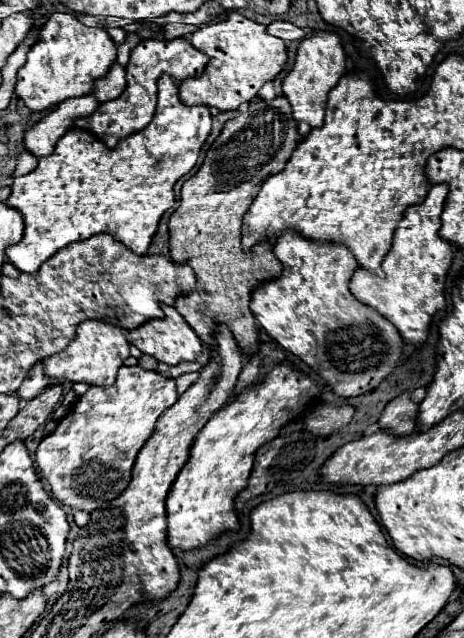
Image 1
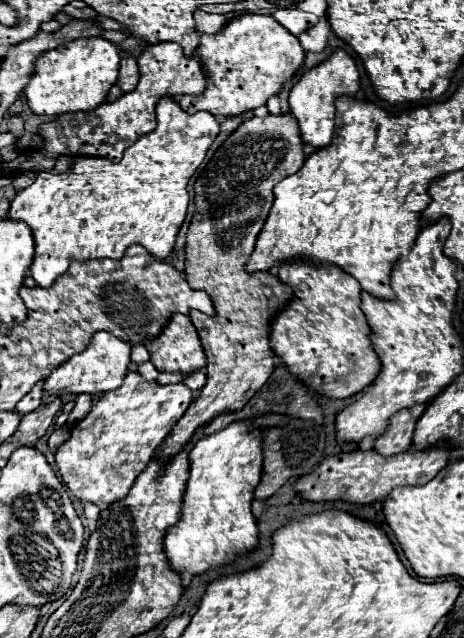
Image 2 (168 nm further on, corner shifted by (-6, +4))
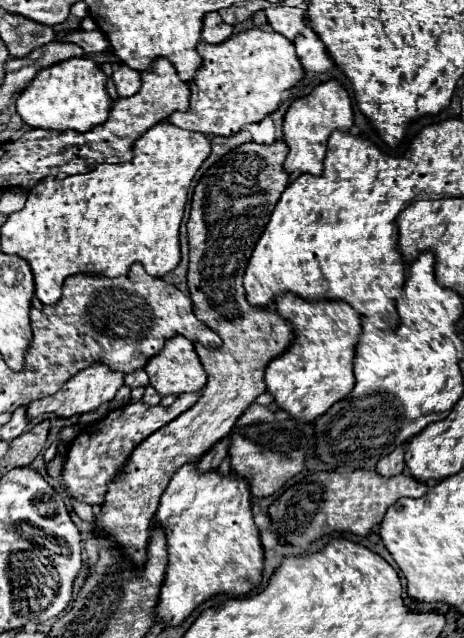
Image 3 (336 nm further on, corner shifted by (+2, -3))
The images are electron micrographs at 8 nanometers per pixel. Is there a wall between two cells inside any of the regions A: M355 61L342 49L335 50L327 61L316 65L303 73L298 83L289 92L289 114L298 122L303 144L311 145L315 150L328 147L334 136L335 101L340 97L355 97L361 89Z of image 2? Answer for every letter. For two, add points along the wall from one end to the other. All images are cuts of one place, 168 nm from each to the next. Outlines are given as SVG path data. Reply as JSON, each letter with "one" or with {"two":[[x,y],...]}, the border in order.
{"A":"one"}

